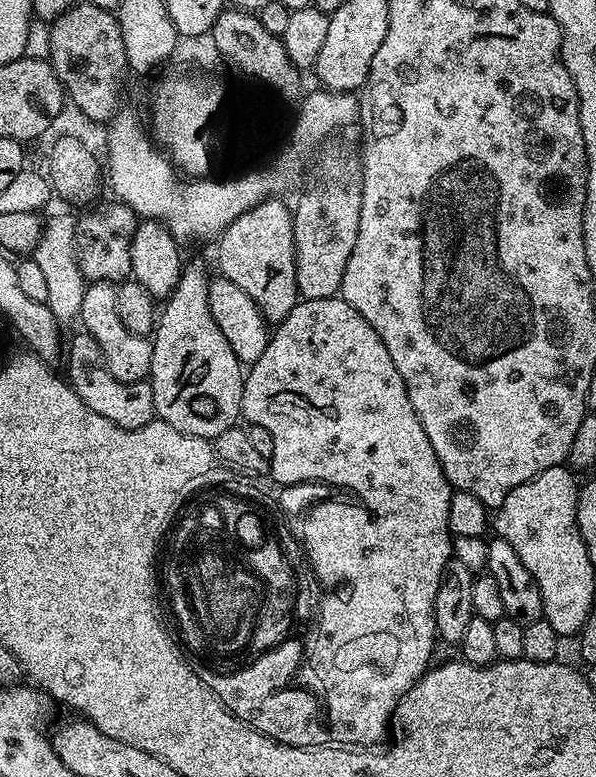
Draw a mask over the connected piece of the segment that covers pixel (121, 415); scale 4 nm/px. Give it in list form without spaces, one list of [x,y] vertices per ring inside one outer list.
[[[83,330],[77,332],[77,336],[72,340],[72,345],[68,344],[66,348],[66,358],[68,354],[66,379],[78,394],[78,398],[82,398],[82,402],[86,402],[86,406],[90,406],[94,414],[102,414],[102,418],[110,418],[110,422],[126,430],[138,430],[149,424],[151,420],[157,419],[154,390],[151,383],[118,382],[118,378],[114,378],[114,374],[104,363],[104,352],[98,341],[88,332]]]

